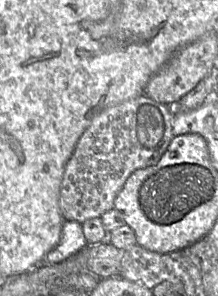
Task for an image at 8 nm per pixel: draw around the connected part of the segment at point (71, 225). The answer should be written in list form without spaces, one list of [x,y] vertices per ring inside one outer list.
[[[66,220],[62,226],[58,245],[52,249],[41,264],[58,264],[73,257],[88,245],[83,233],[82,224]]]

